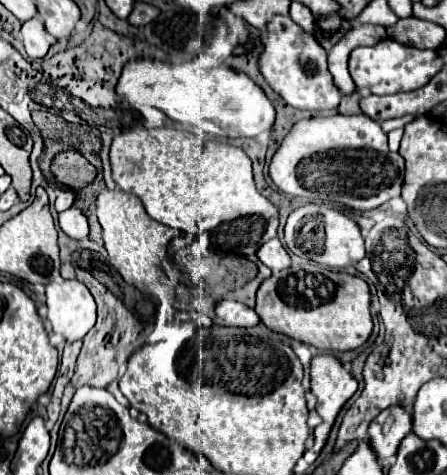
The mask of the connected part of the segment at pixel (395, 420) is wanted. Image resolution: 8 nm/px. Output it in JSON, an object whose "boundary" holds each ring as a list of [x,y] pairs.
{"boundary":[[[390,405],[376,421],[372,421],[368,435],[378,459],[396,455],[400,441],[412,431],[412,415],[402,405]]]}

